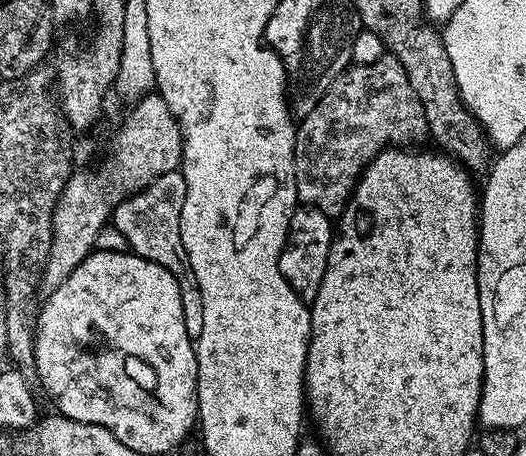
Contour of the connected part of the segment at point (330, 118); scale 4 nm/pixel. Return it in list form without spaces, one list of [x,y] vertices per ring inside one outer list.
[[[383,56],[375,63],[363,66],[351,64],[324,92],[324,96],[297,123],[294,136],[294,171],[296,172],[296,192],[302,206],[311,206],[327,214],[331,220],[337,219],[346,206],[346,201],[354,193],[354,186],[366,165],[381,150],[387,148],[410,148],[427,141],[426,113],[412,92],[408,72],[393,56]]]

